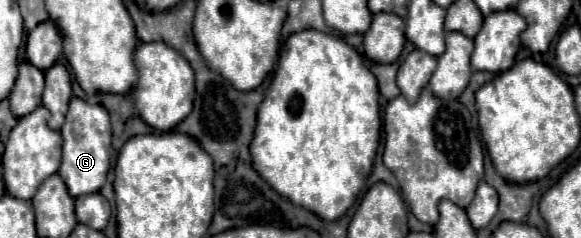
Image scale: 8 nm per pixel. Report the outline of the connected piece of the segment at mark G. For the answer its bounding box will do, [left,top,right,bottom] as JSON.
[58,98,110,196]

